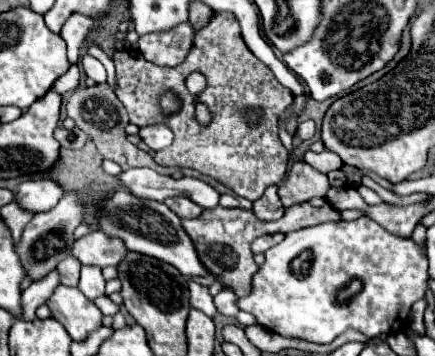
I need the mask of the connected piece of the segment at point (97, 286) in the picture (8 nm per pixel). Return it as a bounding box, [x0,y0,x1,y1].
[79,267,105,299]

